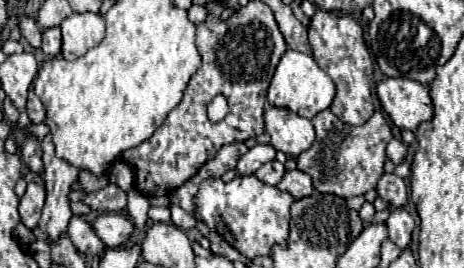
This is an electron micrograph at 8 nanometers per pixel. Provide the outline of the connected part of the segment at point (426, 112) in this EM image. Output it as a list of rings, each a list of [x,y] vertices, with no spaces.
[[[383,78],[377,86],[383,110],[399,130],[415,132],[423,122],[433,118],[429,88],[409,78]]]

